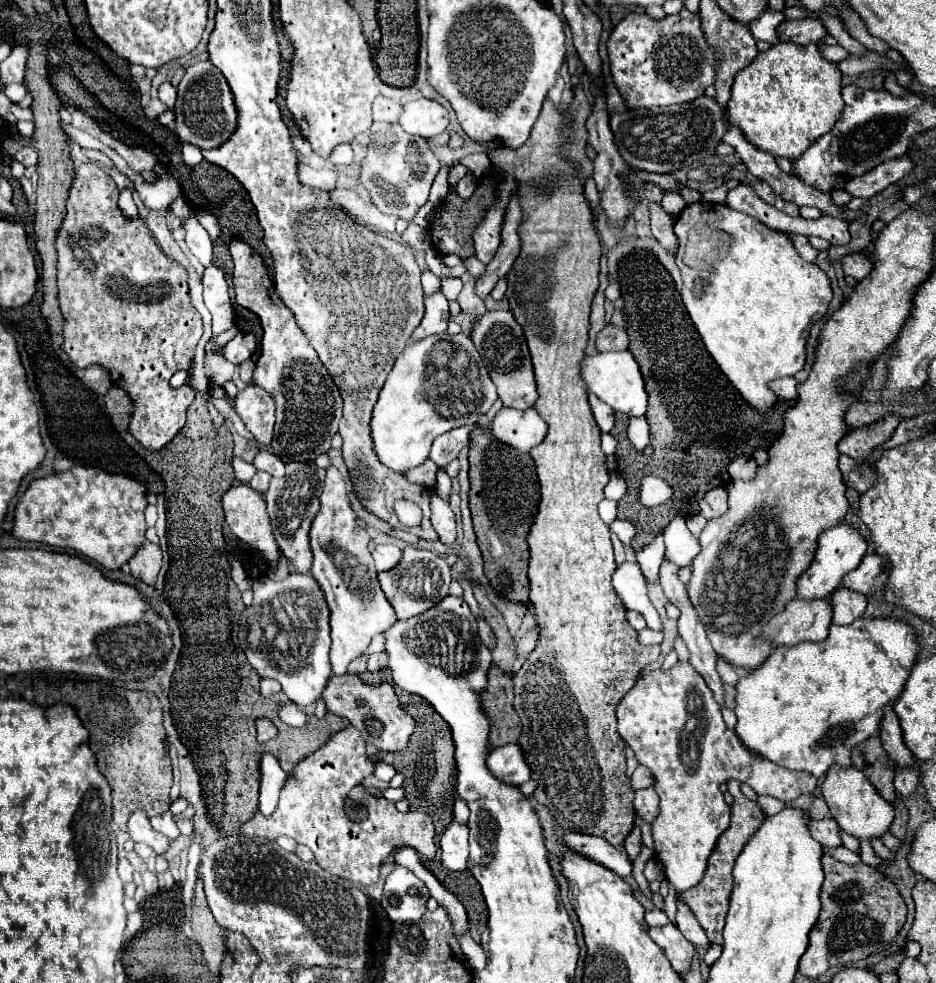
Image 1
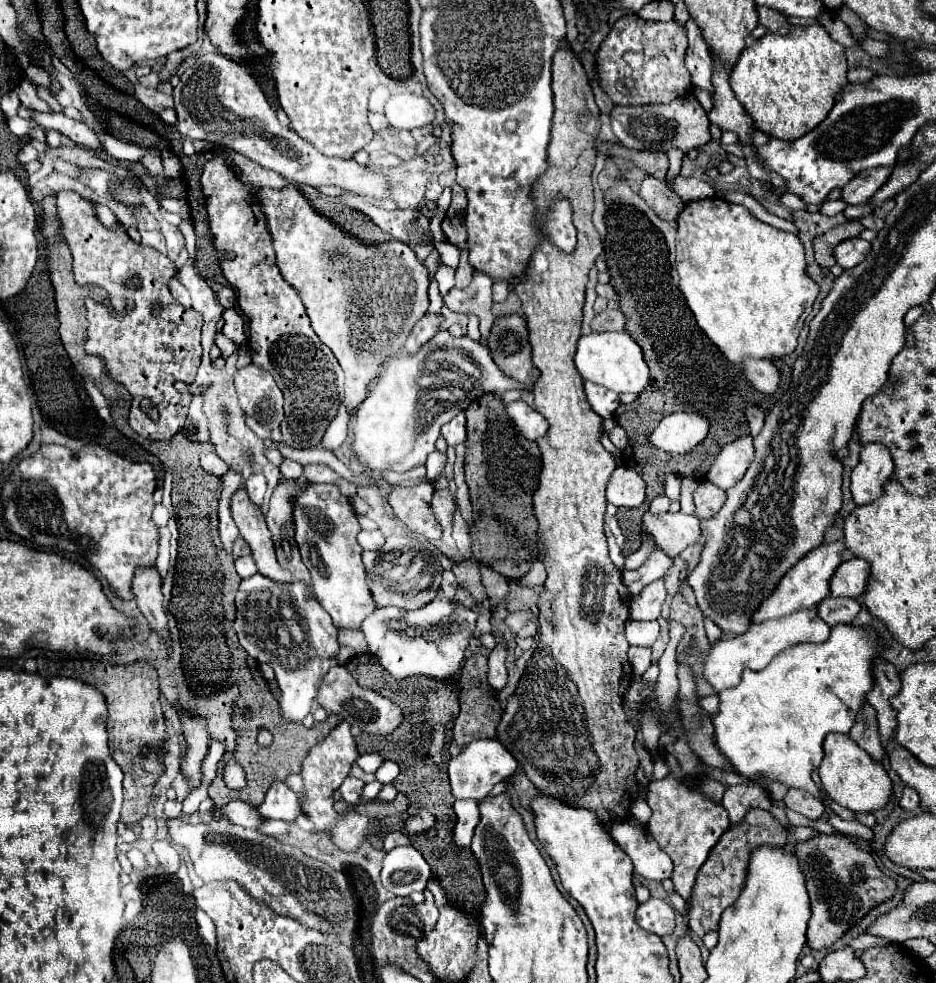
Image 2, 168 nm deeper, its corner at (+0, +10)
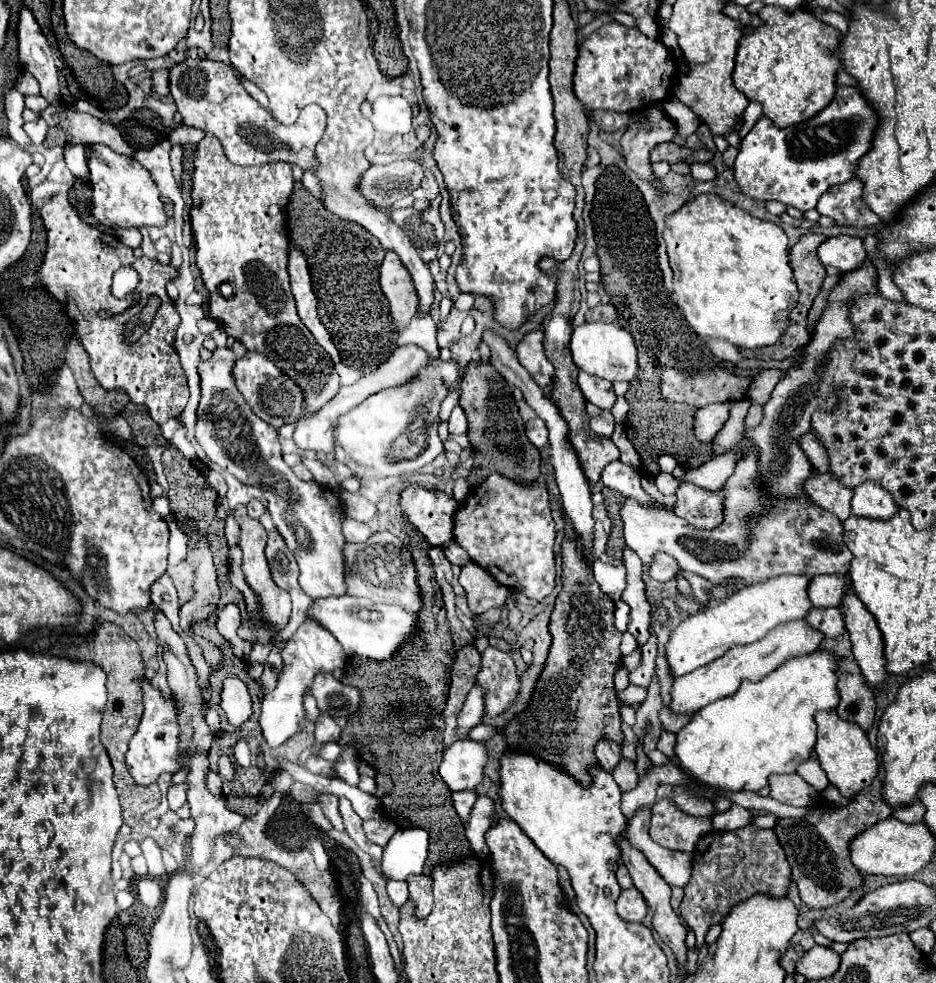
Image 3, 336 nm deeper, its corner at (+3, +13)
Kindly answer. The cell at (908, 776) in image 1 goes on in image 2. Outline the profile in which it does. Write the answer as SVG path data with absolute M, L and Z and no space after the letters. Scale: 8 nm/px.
M904 787L902 799L900 799L900 807L902 807L904 811L912 813L912 811L916 811L916 809L918 809L918 805L920 805L920 799L918 799L916 791L914 791L914 789L910 789L910 787Z

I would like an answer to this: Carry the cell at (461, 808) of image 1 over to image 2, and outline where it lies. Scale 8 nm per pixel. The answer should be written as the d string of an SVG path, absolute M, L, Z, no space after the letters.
M478 739L474 743L468 743L460 755L452 757L448 763L448 777L450 777L450 785L452 785L452 795L456 799L484 799L492 787L500 781L504 781L506 777L510 777L516 771L518 763L516 759L512 759L512 755L508 755L506 747L502 747L502 743L498 743L498 739Z

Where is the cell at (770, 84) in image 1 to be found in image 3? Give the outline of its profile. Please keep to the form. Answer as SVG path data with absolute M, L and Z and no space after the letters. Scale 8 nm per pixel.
M765 6L759 16L765 24L739 42L733 70L735 88L751 102L759 102L763 114L779 128L813 118L835 96L837 70L841 68L835 48L841 40L841 32L821 22L805 8L783 10Z

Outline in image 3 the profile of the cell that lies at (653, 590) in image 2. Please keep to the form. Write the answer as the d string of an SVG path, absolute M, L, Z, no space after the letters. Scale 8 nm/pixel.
M657 554L655 564L649 568L649 576L653 580L659 580L659 582L667 582L667 580L675 578L677 572L679 572L677 562L667 554Z

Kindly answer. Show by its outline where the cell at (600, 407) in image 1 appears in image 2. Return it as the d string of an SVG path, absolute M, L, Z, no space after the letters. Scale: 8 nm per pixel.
M584 381L584 391L586 391L586 397L588 397L588 403L592 405L592 409L600 417L612 417L614 411L618 409L618 405L620 405L618 393L610 391L610 389L602 387L602 385Z

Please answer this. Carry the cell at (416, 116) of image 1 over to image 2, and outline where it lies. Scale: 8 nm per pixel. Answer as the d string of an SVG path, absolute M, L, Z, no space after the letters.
M408 95L406 101L388 101L388 123L396 129L428 127L434 121L434 107L422 95Z

